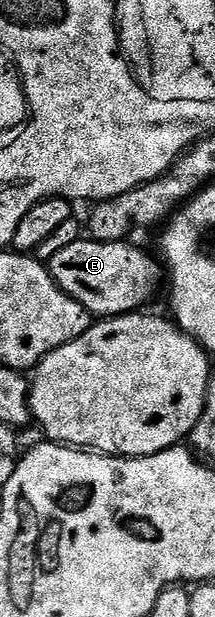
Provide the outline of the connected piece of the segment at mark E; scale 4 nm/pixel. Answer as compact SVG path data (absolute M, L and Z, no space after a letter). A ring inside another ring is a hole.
M81 239L58 251L48 262L54 282L69 297L79 301L98 319L119 317L147 308L146 304L164 285L164 269L159 258L126 241ZM159 265L159 266L158 266Z

